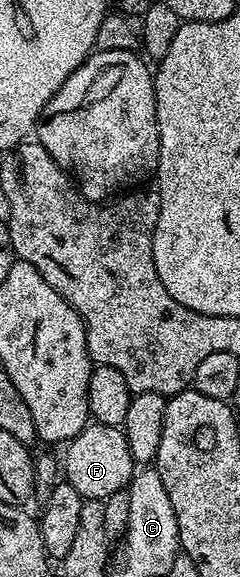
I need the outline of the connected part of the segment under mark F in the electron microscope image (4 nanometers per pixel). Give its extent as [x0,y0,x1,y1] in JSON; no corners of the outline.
[65,423,136,501]

